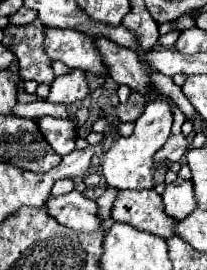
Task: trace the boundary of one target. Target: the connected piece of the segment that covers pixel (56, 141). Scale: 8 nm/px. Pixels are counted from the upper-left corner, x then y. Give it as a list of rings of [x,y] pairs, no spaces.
[[[41,116],[37,118],[39,130],[45,136],[45,140],[51,144],[51,148],[59,154],[65,156],[75,150],[75,122],[73,120],[61,120],[61,118],[51,118],[51,116]]]

